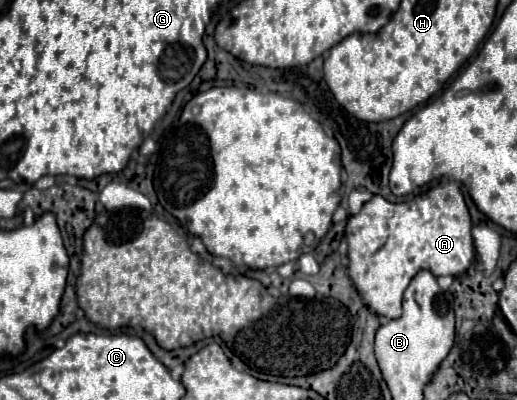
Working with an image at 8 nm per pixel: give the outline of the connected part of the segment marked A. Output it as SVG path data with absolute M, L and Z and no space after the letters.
M442 181L440 185L428 189L426 193L414 197L406 203L390 203L380 195L374 195L358 215L352 215L346 225L346 241L350 243L350 263L348 273L352 271L352 283L362 295L364 303L378 315L388 319L398 319L402 315L402 295L414 275L422 269L430 271L436 277L450 275L460 277L474 263L474 241L472 241L472 221L464 195L454 181Z

